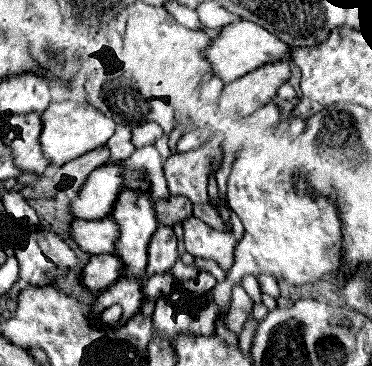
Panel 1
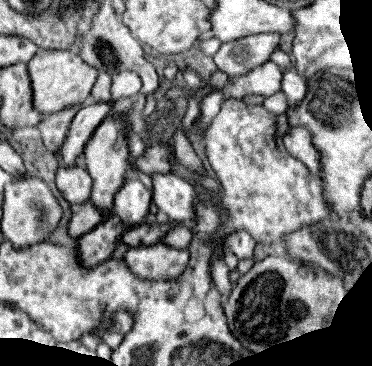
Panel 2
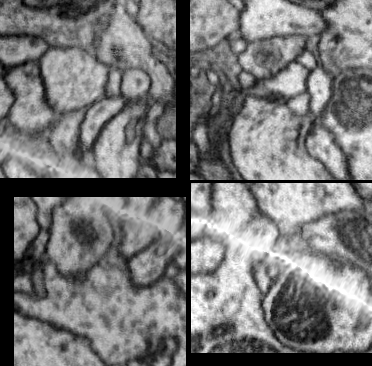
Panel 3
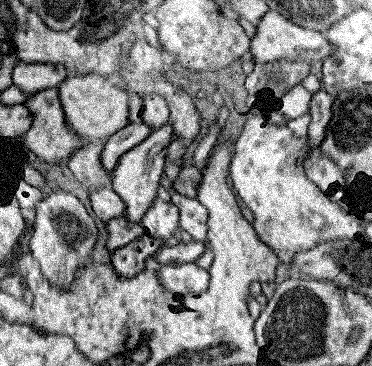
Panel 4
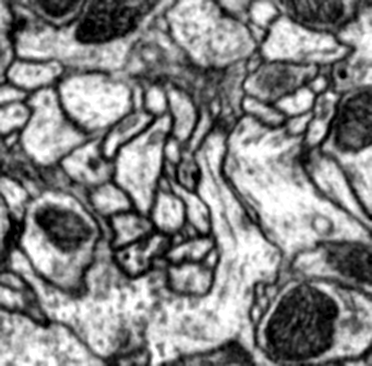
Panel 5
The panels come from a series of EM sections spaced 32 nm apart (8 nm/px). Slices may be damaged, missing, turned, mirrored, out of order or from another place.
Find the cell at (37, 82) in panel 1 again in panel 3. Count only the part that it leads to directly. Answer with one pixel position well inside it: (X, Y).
(10, 51)

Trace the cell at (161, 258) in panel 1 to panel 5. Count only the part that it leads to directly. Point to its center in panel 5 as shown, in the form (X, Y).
(170, 214)

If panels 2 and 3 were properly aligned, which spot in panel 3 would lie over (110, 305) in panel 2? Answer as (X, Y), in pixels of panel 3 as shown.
(156, 329)

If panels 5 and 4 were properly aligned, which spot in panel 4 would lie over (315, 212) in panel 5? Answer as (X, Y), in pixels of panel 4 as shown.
(310, 208)

